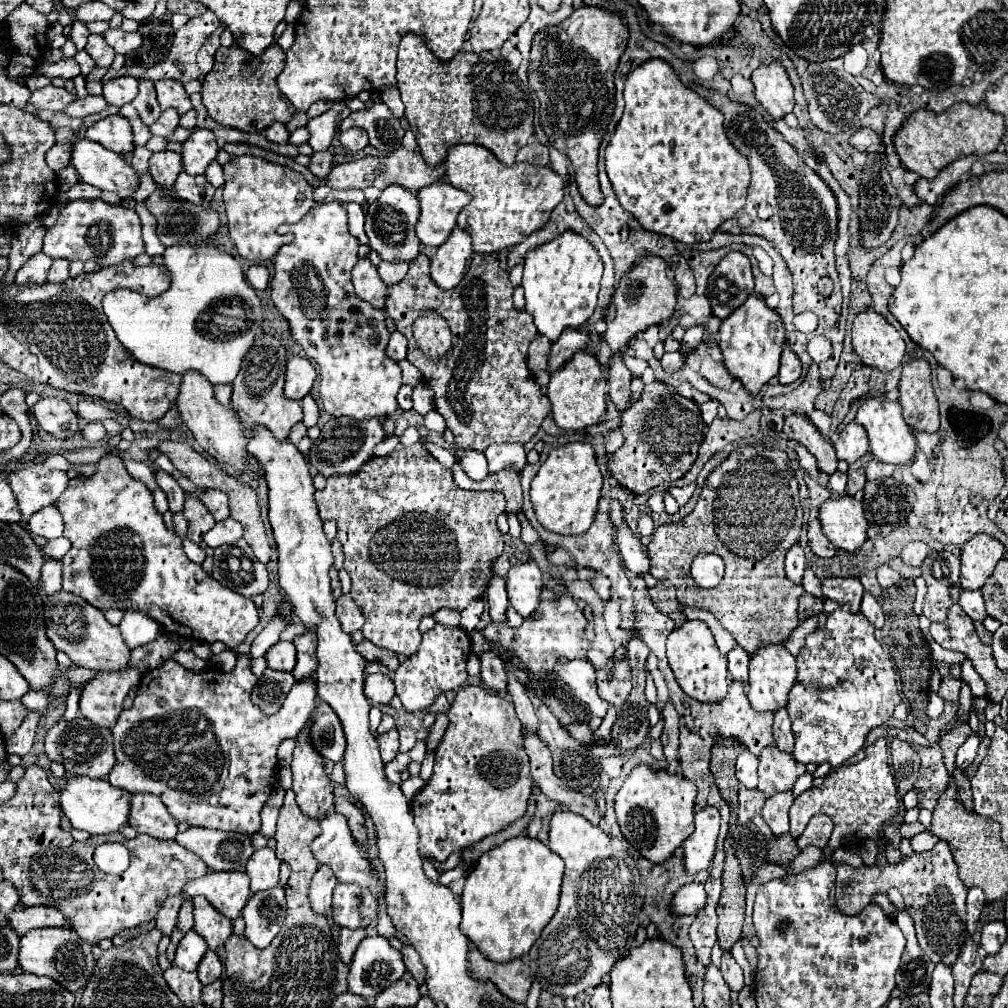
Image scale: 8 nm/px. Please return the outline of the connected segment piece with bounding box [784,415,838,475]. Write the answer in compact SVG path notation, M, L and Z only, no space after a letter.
M790 415L784 421L784 433L788 439L796 439L800 445L804 445L818 463L818 469L832 475L836 471L836 453L830 441L826 441L820 431L812 425L812 421L804 415Z

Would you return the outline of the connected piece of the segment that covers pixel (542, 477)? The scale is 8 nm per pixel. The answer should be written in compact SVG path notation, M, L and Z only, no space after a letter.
M566 443L554 447L548 459L540 465L540 471L532 479L530 499L538 521L552 533L576 535L588 531L598 511L598 499L602 489L602 473L596 465L596 453L590 443Z

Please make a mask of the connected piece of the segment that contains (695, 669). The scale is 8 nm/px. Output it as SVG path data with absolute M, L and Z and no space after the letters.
M686 621L684 627L672 631L666 643L666 657L678 685L688 697L700 703L718 703L726 697L730 685L730 677L726 669L728 661L720 655L716 641L704 621Z

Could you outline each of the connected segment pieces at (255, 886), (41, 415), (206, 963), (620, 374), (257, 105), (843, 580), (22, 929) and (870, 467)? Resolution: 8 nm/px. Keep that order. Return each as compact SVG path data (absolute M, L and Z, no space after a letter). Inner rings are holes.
M270 847L256 849L252 859L248 859L248 863L246 863L246 873L250 877L252 893L278 887L280 885L278 869L280 869L280 861L278 861L274 849L270 849Z
M40 399L34 407L34 415L40 421L40 429L60 437L72 437L78 431L78 417L64 399ZM58 421L60 425L52 425Z
M208 951L198 965L198 979L202 981L202 985L210 985L220 977L220 973L222 973L222 963L218 955L214 951Z
M614 355L610 365L608 365L608 385L610 385L610 399L616 405L618 411L628 409L632 395L630 395L630 381L632 381L632 373L628 371L628 367L624 365L620 355Z
M276 43L268 47L262 57L248 55L248 51L236 45L220 47L220 51L214 55L214 69L202 81L202 99L208 115L220 121L220 125L228 125L246 133L260 133L276 121L288 123L296 109L292 103L288 103L288 99L284 99L276 85L284 63L286 55Z
M828 577L822 581L822 593L838 605L848 603L850 611L856 613L860 609L864 587L856 577Z
M24 907L8 913L8 923L22 937L38 927L64 927L64 917L50 907Z
M872 457L872 461L866 465L866 477L868 477L870 481L882 479L882 477L890 477L892 471L894 471L892 465L880 463L880 459L876 459L876 457Z

